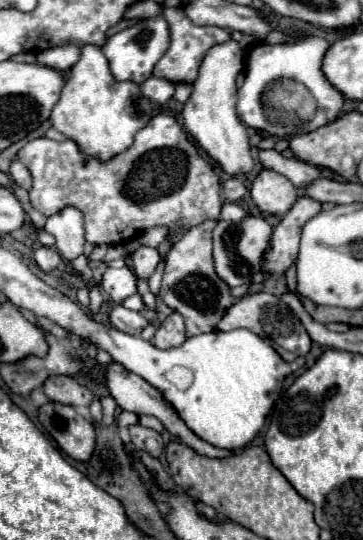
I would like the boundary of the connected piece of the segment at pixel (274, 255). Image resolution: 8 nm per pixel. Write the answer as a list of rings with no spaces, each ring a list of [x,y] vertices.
[[[301,196],[293,208],[281,218],[281,222],[275,226],[269,250],[263,254],[261,270],[271,274],[271,276],[285,276],[287,268],[295,264],[297,260],[297,250],[299,250],[299,238],[301,238],[301,228],[303,224],[319,214],[321,204]]]

